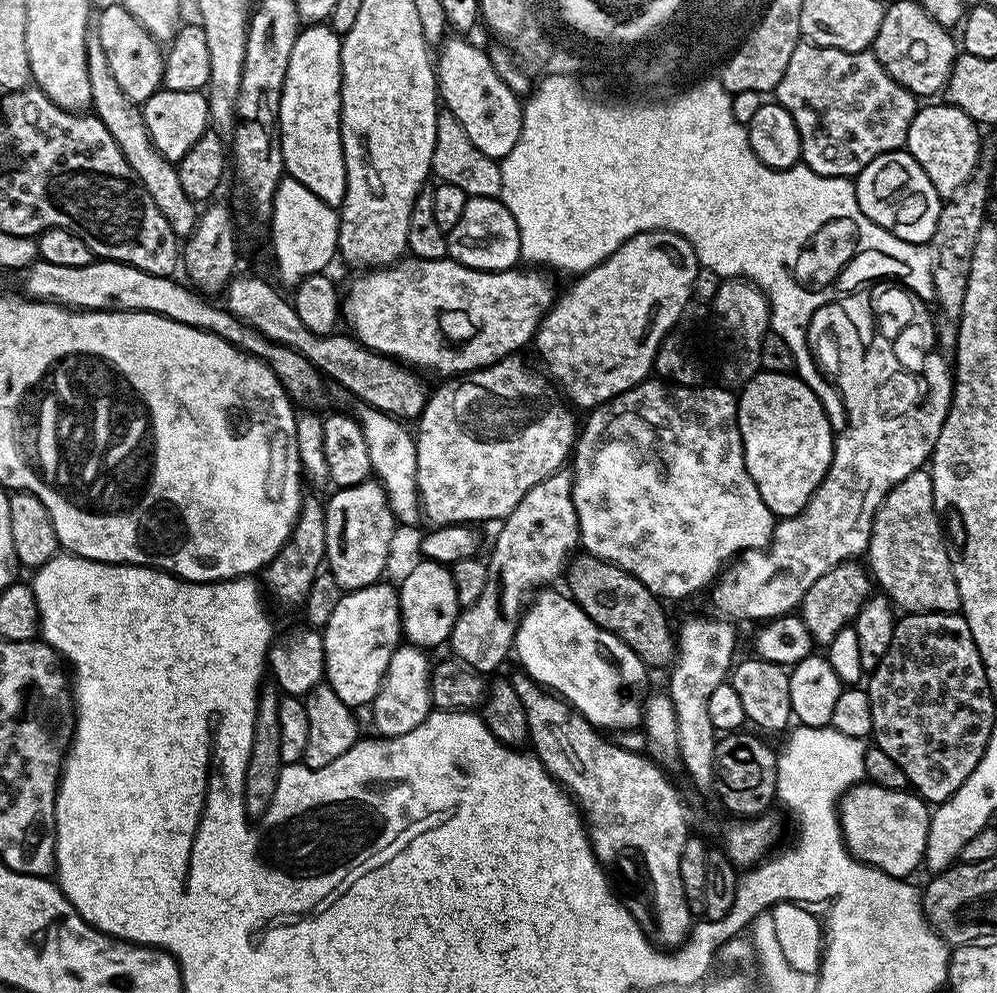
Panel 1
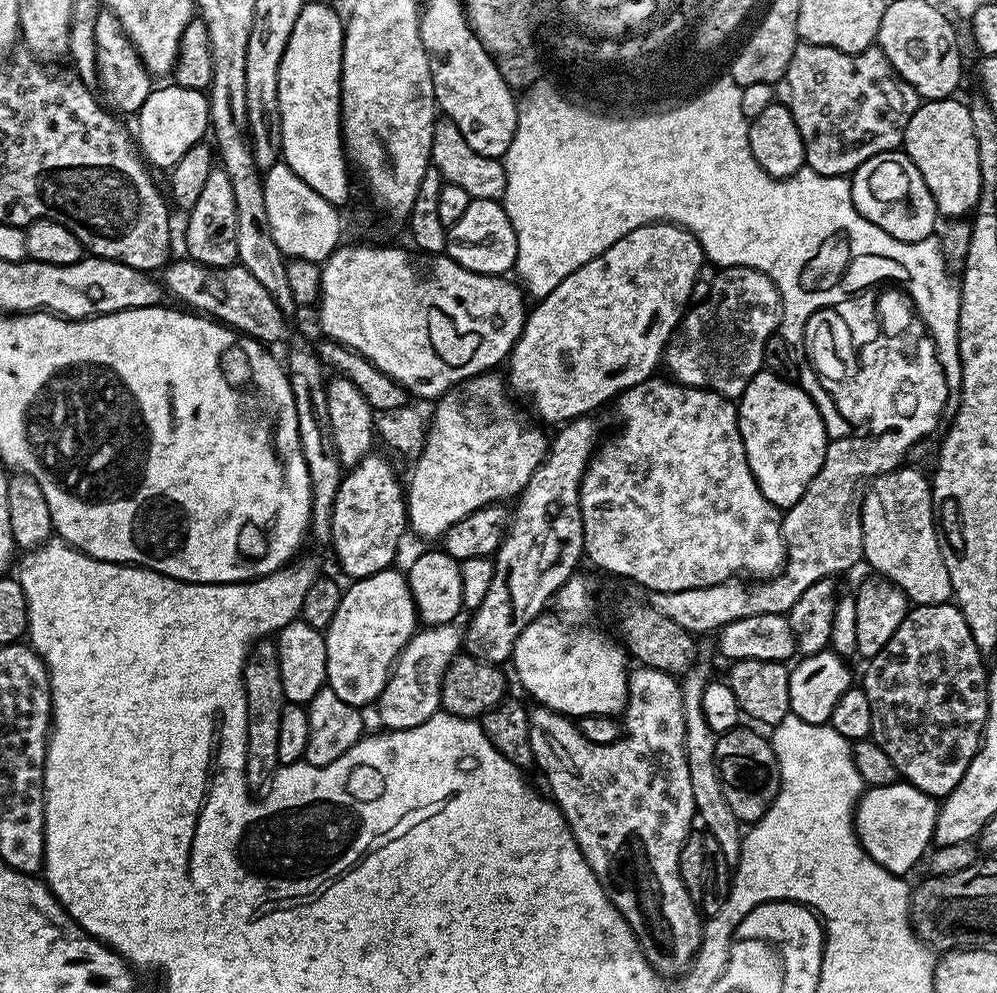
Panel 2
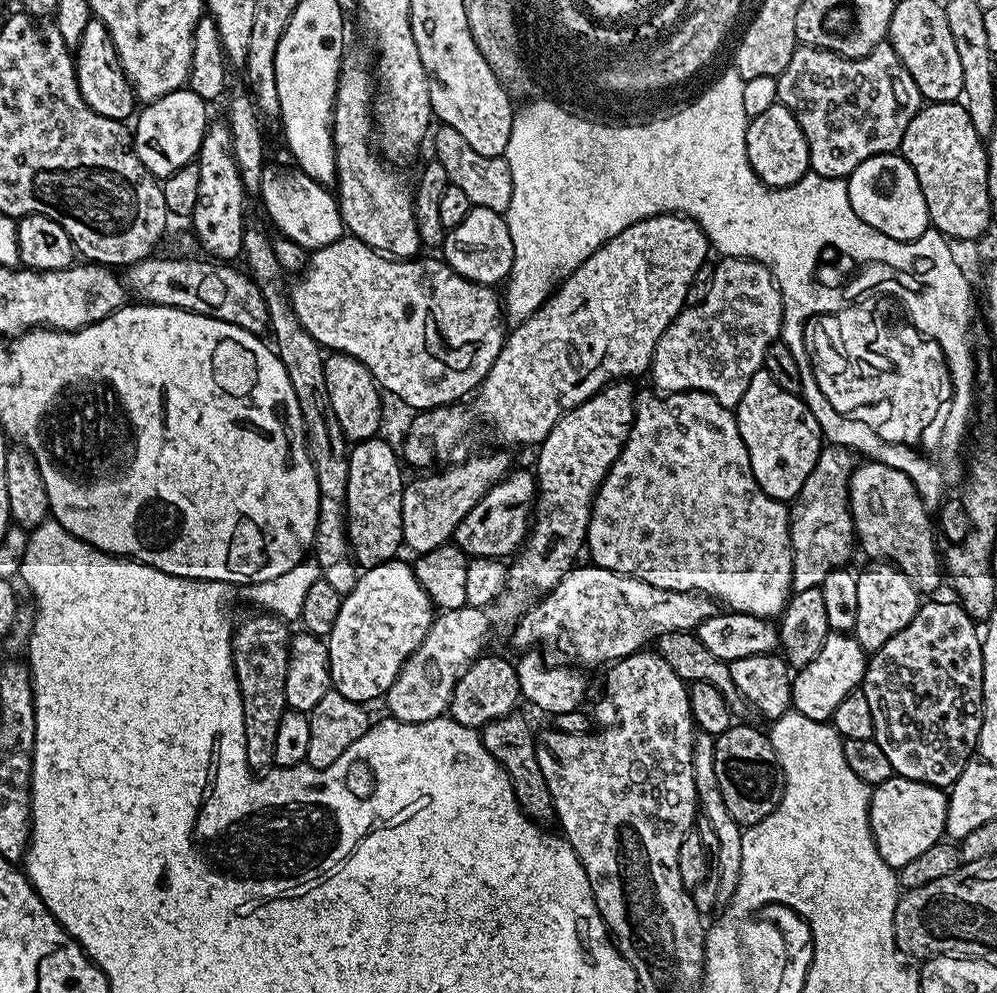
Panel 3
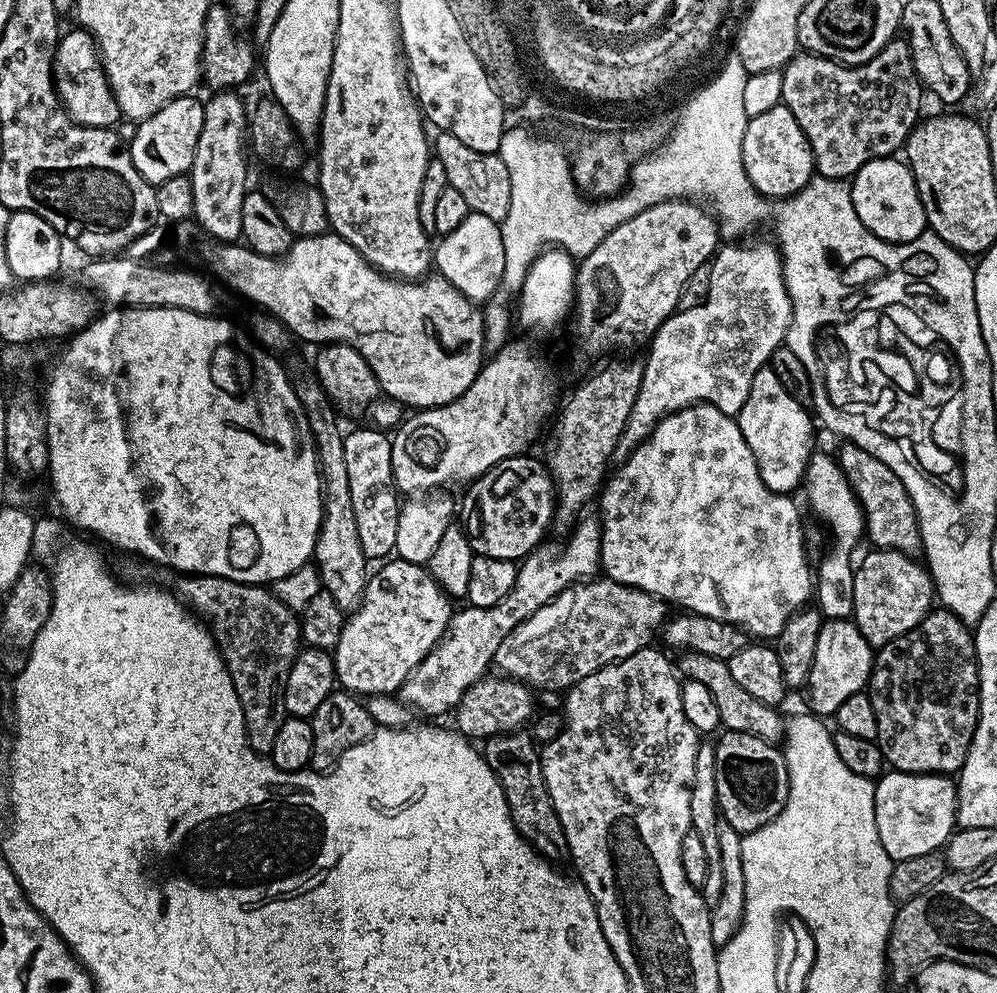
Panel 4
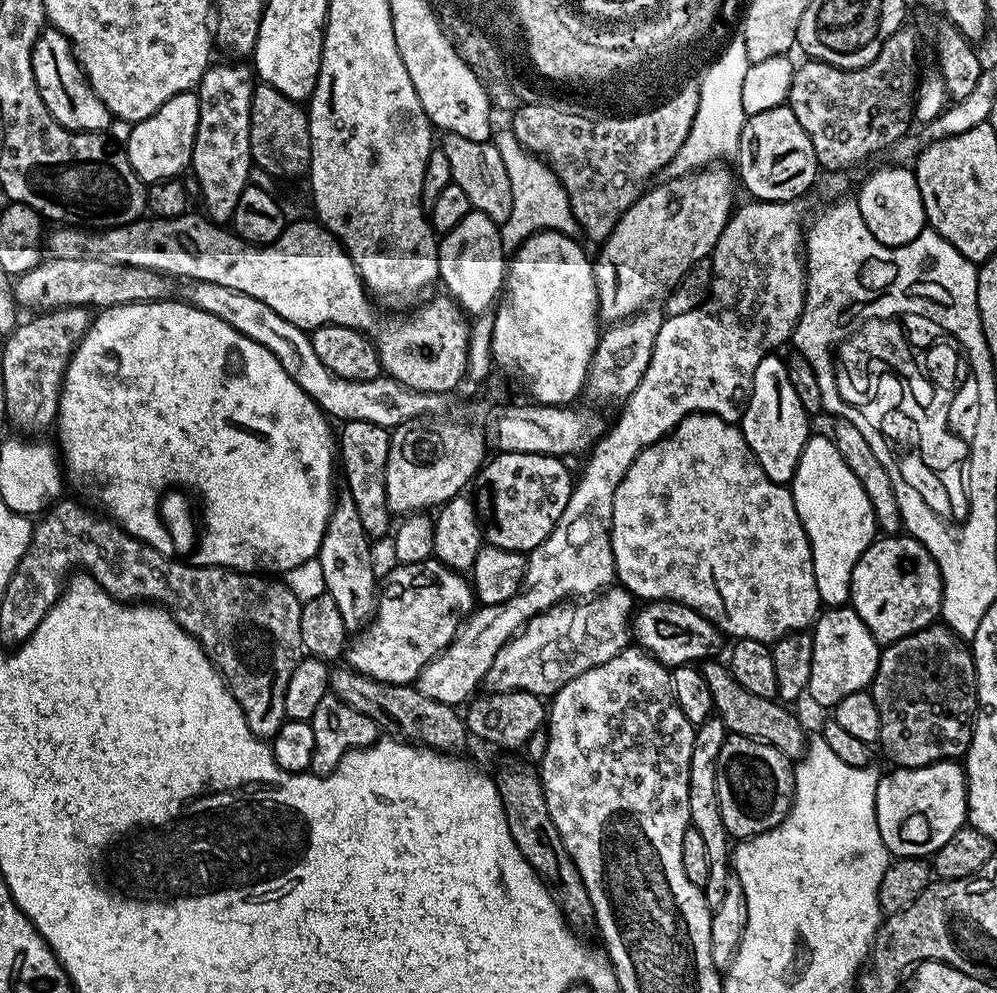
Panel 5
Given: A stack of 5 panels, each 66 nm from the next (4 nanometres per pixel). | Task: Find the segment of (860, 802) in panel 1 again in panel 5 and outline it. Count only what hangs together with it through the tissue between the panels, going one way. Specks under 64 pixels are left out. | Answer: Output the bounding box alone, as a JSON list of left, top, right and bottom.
[876,760,968,858]

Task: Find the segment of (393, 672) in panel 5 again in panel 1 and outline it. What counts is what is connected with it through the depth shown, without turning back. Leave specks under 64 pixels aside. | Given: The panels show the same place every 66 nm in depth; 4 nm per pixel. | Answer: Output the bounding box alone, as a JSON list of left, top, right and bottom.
[322,582,402,710]

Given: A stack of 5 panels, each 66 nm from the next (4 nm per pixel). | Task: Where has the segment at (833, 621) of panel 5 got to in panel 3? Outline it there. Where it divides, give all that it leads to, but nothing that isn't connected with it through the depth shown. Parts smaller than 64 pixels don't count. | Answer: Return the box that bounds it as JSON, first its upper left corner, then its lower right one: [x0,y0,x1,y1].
[792,632,866,721]

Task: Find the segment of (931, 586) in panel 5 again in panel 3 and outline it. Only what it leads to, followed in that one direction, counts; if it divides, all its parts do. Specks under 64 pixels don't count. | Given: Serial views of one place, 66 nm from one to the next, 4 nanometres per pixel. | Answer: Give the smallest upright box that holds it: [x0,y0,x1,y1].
[856,562,922,653]

